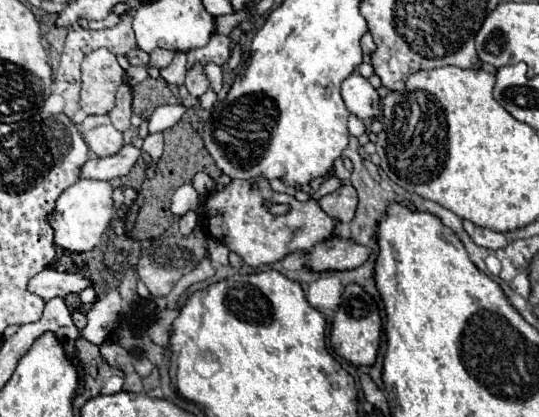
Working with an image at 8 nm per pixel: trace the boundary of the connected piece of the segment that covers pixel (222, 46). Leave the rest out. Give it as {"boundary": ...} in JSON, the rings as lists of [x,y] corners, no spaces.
{"boundary":[[[214,33],[212,35],[212,41],[208,41],[208,45],[200,47],[200,49],[190,49],[186,55],[188,55],[188,63],[216,63],[216,65],[224,65],[230,57],[230,45],[232,45],[232,39],[226,37],[226,35],[218,35]]]}

